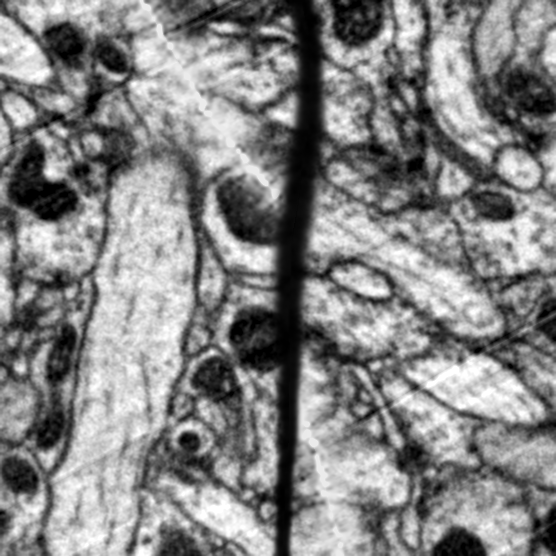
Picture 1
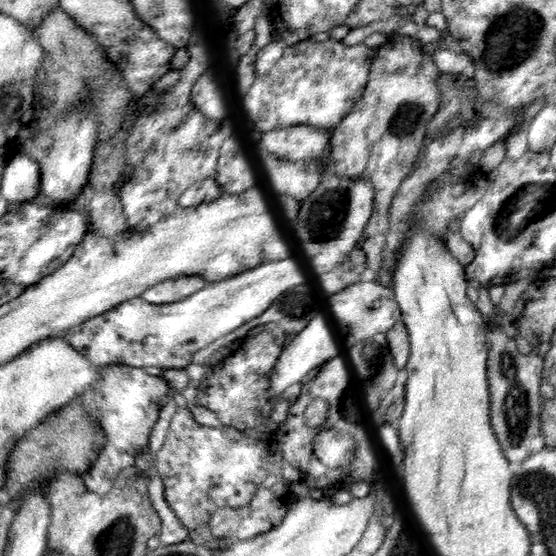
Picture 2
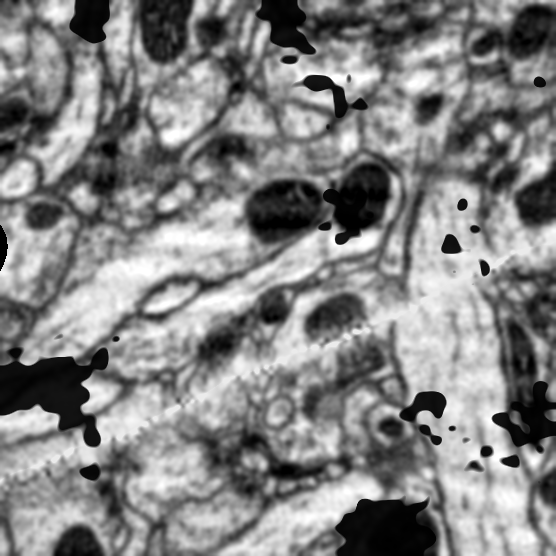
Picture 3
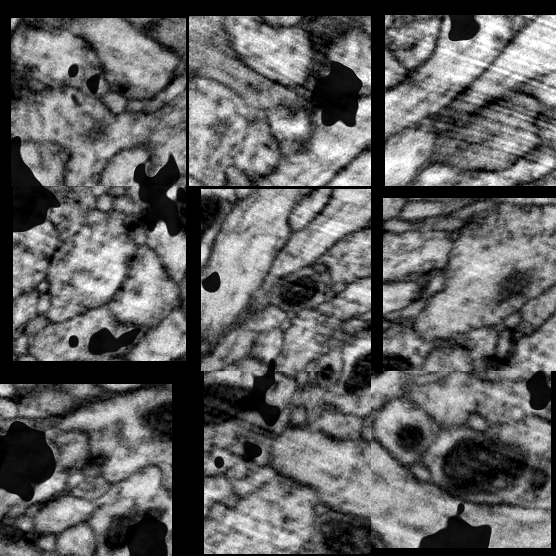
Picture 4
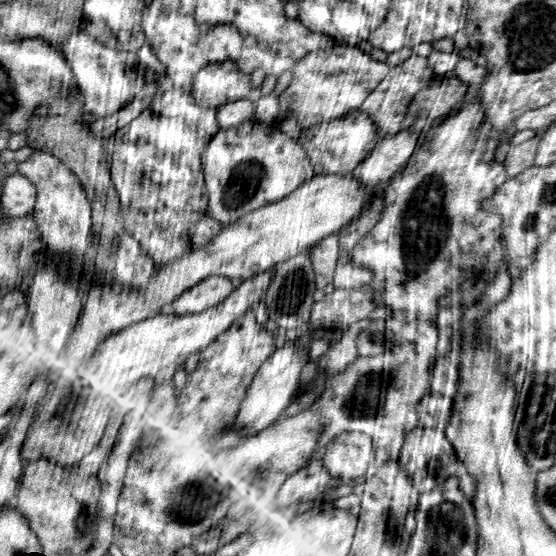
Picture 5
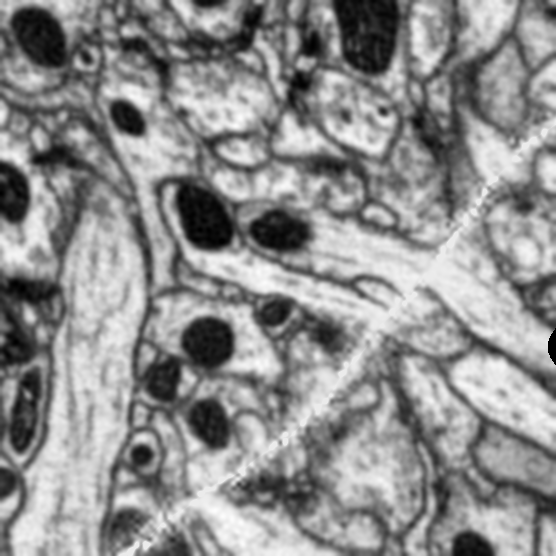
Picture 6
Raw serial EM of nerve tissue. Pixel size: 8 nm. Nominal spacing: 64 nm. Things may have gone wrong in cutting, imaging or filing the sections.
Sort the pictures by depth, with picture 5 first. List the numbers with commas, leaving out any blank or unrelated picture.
5, 4, 2, 6, 3, 1

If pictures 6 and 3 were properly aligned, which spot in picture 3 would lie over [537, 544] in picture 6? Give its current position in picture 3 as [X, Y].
[14, 533]

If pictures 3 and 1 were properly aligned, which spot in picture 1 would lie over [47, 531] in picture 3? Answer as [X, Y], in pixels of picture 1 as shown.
[488, 528]

